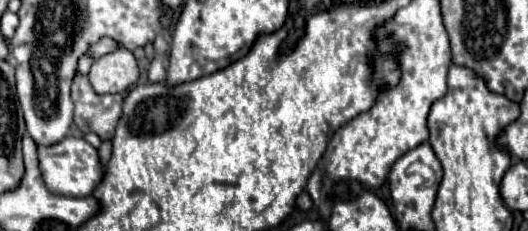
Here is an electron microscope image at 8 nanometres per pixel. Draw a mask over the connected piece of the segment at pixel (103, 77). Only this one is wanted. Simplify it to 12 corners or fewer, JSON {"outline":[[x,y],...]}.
{"outline":[[126,47],[96,59],[88,73],[96,93],[136,85],[136,57]]}

